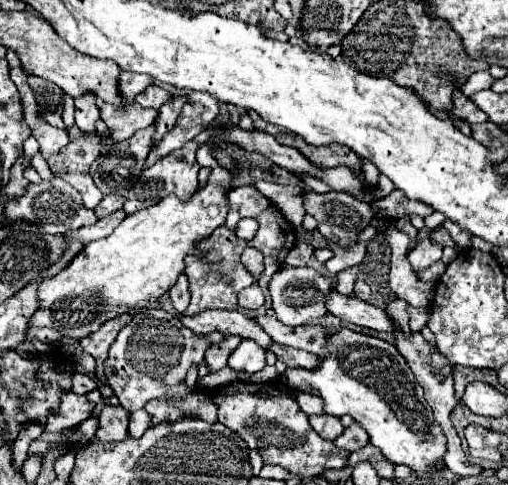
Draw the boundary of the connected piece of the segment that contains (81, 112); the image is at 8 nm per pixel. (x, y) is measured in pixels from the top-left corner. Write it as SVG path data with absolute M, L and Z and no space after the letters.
M86 95L84 99L76 99L76 125L82 133L92 135L96 131L96 123L100 119L100 109L96 107L96 99Z

